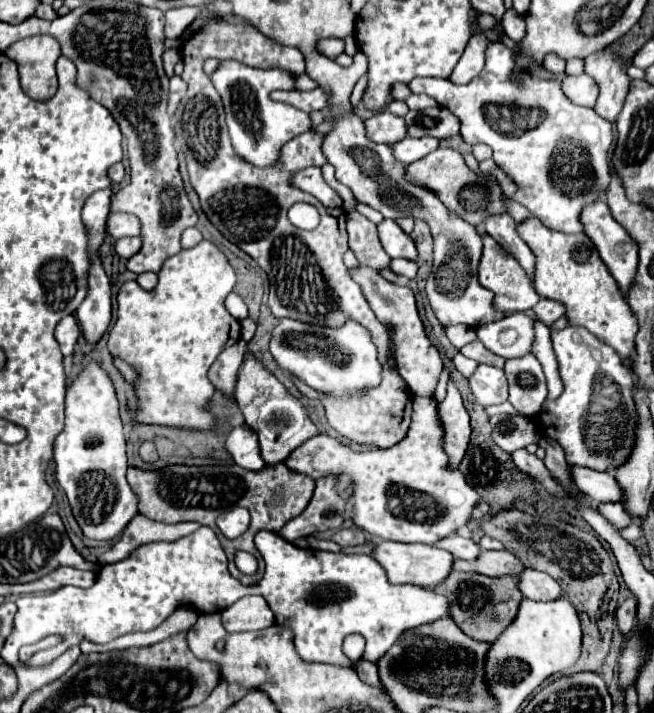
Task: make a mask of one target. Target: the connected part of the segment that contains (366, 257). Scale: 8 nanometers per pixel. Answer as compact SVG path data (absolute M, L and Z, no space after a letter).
M358 211L348 213L348 235L350 235L350 249L358 257L362 265L368 265L376 271L386 269L390 263L390 257L380 245L376 225L360 215Z

